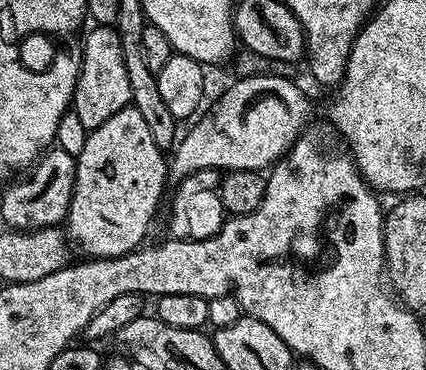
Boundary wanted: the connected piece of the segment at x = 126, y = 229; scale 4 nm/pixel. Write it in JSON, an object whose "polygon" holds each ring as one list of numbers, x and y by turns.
{"polygon":[[132,105,119,109,119,113,107,117,103,125,92,128,86,137,83,151,76,157,75,189,71,193,71,205,67,220,67,235,82,251,82,256,95,259,114,259,135,251,146,242,145,234,153,223,153,214,161,203,161,194,167,184,167,155,151,137,147,120]]}

